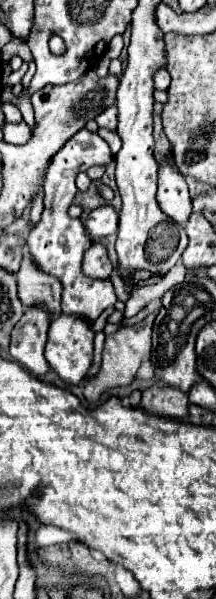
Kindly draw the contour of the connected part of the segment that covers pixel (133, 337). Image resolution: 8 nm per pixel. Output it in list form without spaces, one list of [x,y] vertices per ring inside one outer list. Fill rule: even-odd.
[[[155,312],[149,314],[143,322],[135,324],[135,326],[125,326],[125,328],[119,328],[115,334],[107,336],[105,338],[105,346],[103,346],[103,360],[101,360],[101,366],[99,366],[99,372],[93,376],[93,378],[83,378],[83,392],[85,392],[85,398],[89,402],[97,402],[101,392],[105,392],[107,388],[113,388],[113,386],[127,386],[135,380],[135,374],[141,366],[143,360],[149,360],[151,358],[151,330],[153,330],[153,322],[155,322]]]

